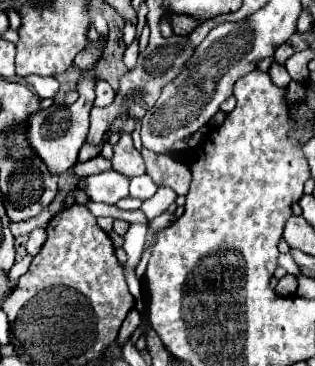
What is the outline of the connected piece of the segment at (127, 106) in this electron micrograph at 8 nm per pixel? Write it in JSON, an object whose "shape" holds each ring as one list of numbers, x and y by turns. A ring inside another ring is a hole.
{"shape":[[150,23,150,43,148,49,138,55,138,65,134,71,128,71,122,79,120,79,120,91,116,95,116,101,104,109,100,107,92,107,90,113,90,129,88,129,88,143,98,143,104,135,104,131,108,129,108,125,112,125,116,119,120,119,120,113,126,113,128,117,138,117,142,119,146,115,148,109,154,107,162,85,166,85,168,81,172,81,176,77,176,73,180,73,180,69,184,67,184,61,188,59,188,55,192,55,194,47,186,41,186,37,182,35,172,35,170,39,164,39,160,35,160,29,156,27,156,23]]}

